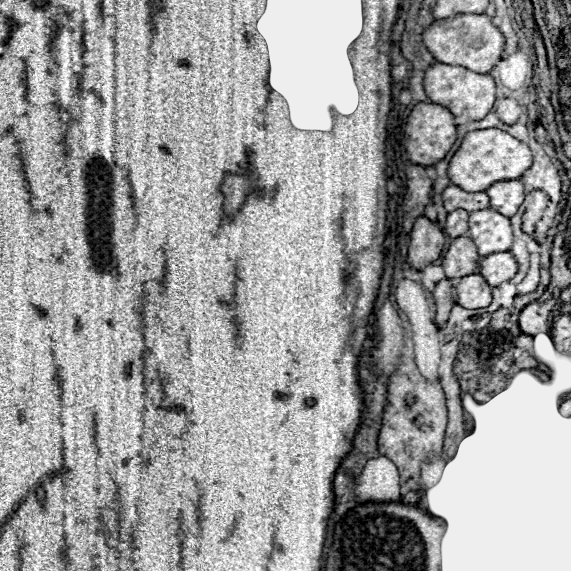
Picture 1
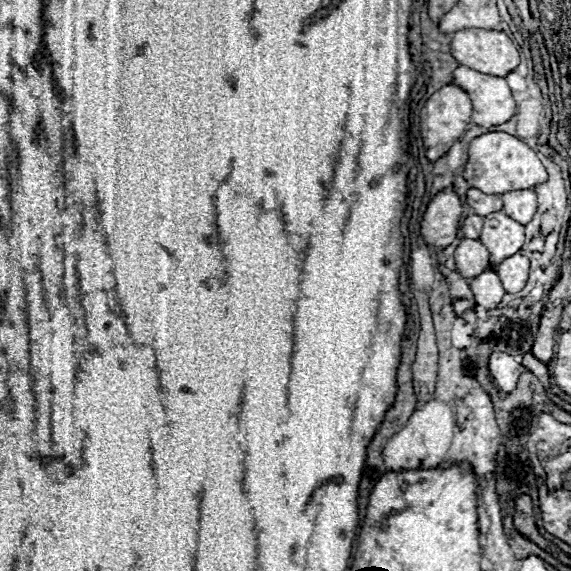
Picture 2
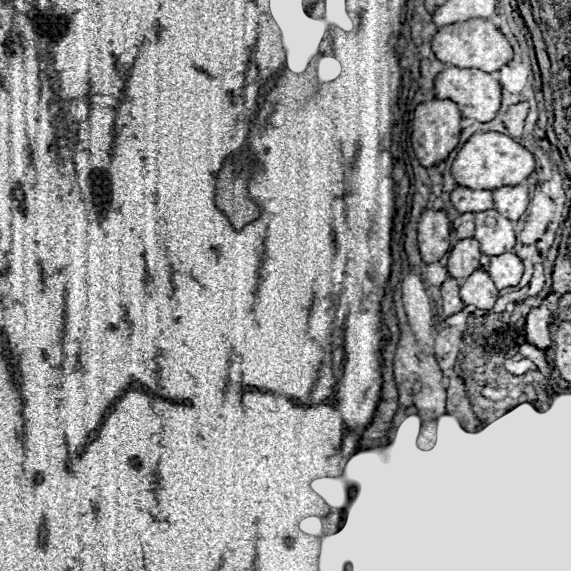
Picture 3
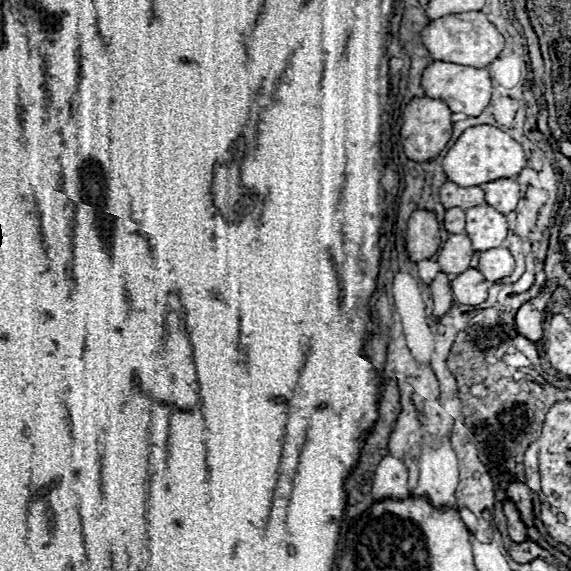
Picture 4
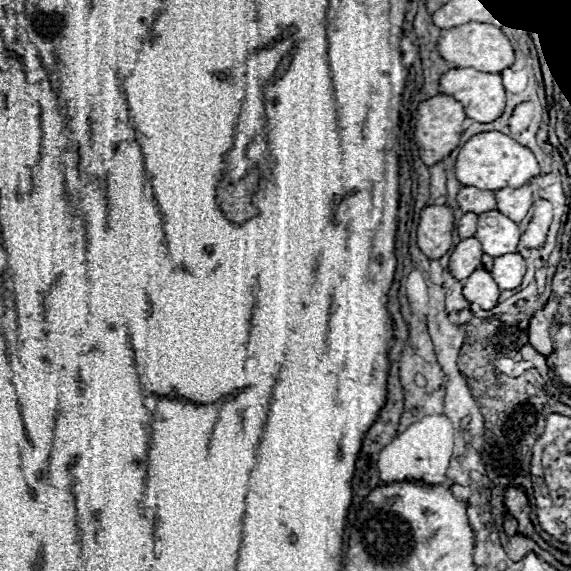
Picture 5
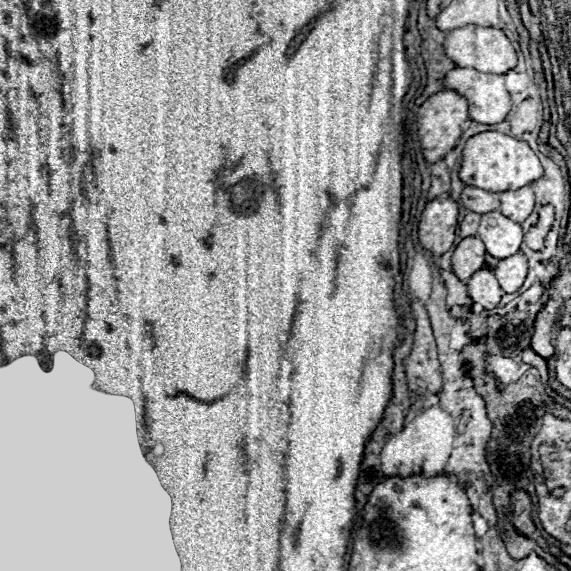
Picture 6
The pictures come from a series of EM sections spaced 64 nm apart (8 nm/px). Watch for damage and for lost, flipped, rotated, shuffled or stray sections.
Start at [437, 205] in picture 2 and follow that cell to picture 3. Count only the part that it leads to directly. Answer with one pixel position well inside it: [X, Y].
[434, 233]

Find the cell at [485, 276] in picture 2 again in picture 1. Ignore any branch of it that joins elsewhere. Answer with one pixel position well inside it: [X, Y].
[475, 293]

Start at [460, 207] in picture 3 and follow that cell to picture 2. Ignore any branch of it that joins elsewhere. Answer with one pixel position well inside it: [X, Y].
[483, 205]

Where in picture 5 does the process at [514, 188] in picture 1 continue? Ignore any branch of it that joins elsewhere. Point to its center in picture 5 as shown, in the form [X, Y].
[516, 204]

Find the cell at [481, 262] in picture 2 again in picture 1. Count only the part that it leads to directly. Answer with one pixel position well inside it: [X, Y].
[462, 260]

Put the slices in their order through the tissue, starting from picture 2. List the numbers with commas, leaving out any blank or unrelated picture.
2, 6, 5, 3, 4, 1

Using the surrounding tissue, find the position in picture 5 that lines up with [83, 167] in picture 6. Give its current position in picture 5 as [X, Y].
[83, 167]

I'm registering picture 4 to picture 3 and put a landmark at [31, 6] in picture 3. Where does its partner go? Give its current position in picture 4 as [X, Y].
[25, 2]

